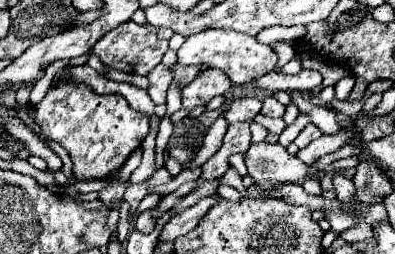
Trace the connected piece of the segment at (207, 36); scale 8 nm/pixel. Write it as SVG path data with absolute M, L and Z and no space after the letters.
M207 29L201 31L197 35L191 35L185 39L185 43L181 45L181 49L177 51L177 59L183 65L199 65L205 63L209 67L221 69L227 73L227 77L237 83L249 83L255 77L261 77L265 73L269 73L275 63L277 63L277 53L269 47L259 43L255 37L249 35L241 35L241 33L233 33L233 31L221 31L221 29Z

